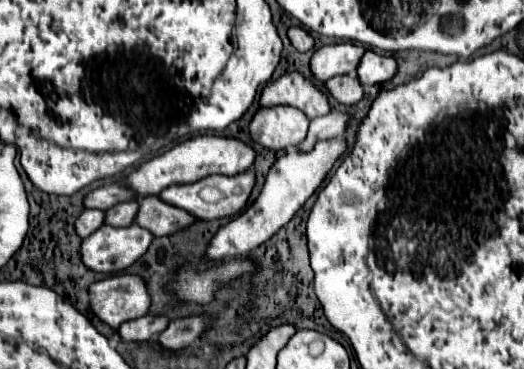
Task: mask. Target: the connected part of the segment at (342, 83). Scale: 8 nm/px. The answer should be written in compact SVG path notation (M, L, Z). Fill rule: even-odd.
M334 76L326 82L326 88L332 92L332 96L346 106L352 106L362 100L362 84L356 76Z

